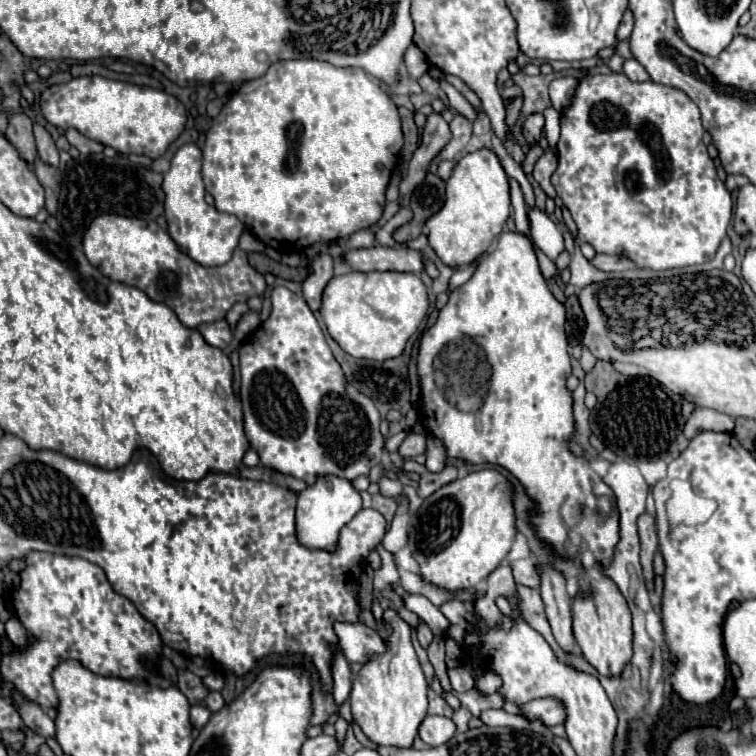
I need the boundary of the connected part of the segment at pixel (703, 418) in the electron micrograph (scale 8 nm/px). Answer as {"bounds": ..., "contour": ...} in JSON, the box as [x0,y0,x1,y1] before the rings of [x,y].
{"bounds":[684,407,734,439],"contour":[[[696,407],[692,411],[692,415],[688,417],[686,425],[684,425],[684,435],[686,439],[696,437],[700,431],[732,431],[734,429],[734,419],[726,413],[720,413],[716,409],[708,409],[708,407]]]}

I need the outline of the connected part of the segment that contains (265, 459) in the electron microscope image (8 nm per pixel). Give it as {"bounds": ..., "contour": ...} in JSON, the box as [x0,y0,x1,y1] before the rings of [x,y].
{"bounds":[240,287,384,485],"contour":[[[286,287],[272,289],[272,313],[258,331],[240,347],[242,409],[250,445],[258,451],[264,467],[298,477],[308,485],[318,475],[338,475],[354,481],[382,459],[384,437],[380,435],[380,413],[356,387],[348,385],[344,373],[326,345],[324,333],[302,297]]]}

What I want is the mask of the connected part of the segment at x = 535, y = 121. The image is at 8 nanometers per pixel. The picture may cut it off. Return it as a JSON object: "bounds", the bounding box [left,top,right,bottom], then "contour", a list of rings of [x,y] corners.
{"bounds":[524,113,544,143],"contour":[[[530,113],[526,115],[526,121],[524,121],[524,139],[528,143],[538,143],[540,141],[540,133],[542,133],[542,127],[544,127],[544,115],[542,113]]]}

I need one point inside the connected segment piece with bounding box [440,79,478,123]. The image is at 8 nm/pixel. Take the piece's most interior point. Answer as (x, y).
(458, 102)

